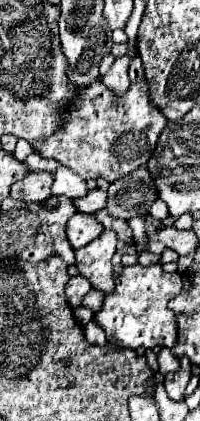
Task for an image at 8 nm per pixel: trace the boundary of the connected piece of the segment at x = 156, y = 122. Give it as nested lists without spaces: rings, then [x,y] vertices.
[[[145,78],[131,82],[127,96],[119,100],[101,80],[77,88],[77,94],[69,100],[61,120],[63,130],[57,130],[45,140],[39,138],[31,142],[33,152],[69,166],[83,180],[105,178],[109,184],[131,174],[131,170],[137,170],[151,158],[157,138],[167,124],[167,118],[163,118],[163,114],[149,102],[149,86]]]

